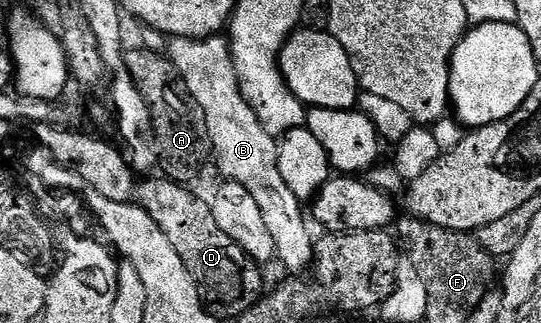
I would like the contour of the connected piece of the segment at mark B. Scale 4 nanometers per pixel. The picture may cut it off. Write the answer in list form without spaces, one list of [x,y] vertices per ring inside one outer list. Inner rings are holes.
[[[210,37],[170,38],[168,43],[169,62],[207,117],[207,133],[213,146],[212,158],[215,163],[217,159],[218,169],[225,174],[224,178],[228,182],[243,185],[243,189],[247,189],[247,193],[251,193],[253,200],[259,204],[259,213],[263,213],[263,221],[271,232],[271,241],[275,241],[276,258],[279,263],[281,259],[282,265],[289,270],[288,274],[297,277],[308,272],[313,266],[315,235],[309,232],[309,227],[305,224],[305,215],[301,212],[302,200],[291,193],[287,181],[283,181],[283,173],[279,173],[278,140],[267,133],[263,125],[259,125],[255,109],[247,105],[239,89],[228,42],[221,37]]]

